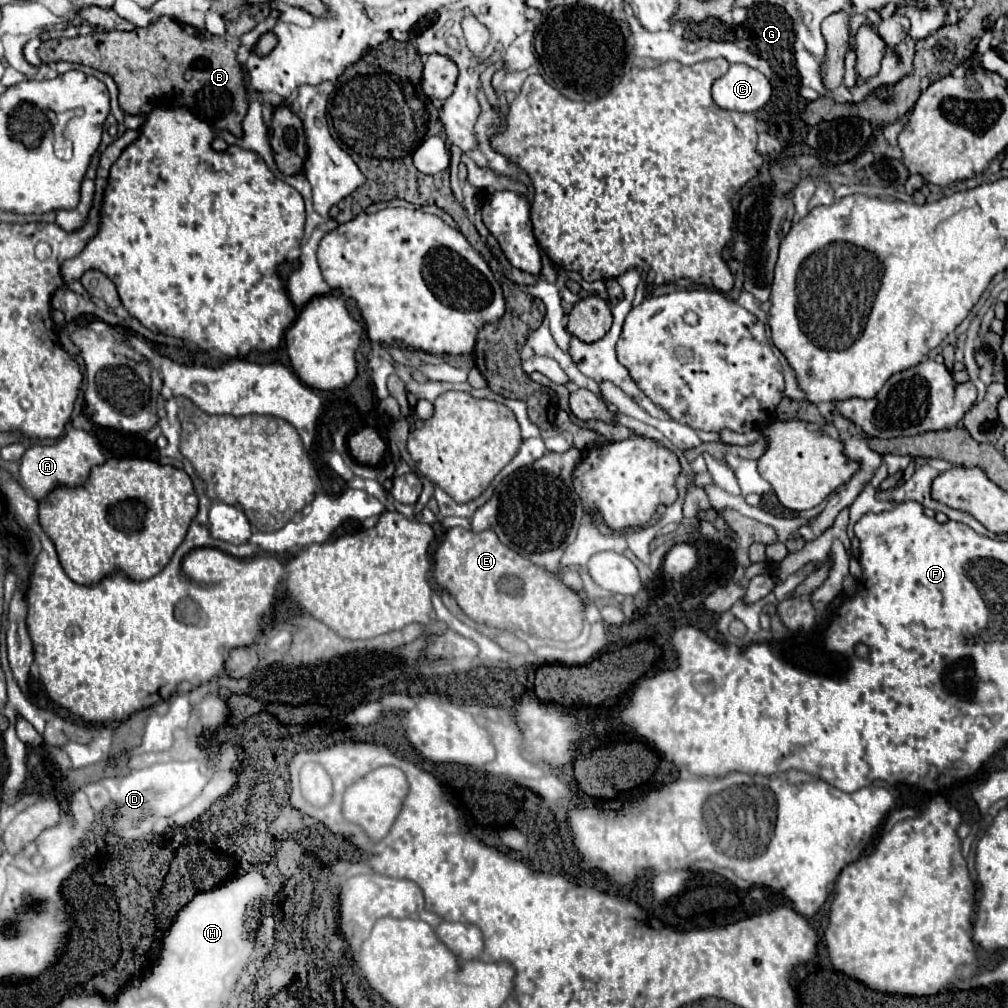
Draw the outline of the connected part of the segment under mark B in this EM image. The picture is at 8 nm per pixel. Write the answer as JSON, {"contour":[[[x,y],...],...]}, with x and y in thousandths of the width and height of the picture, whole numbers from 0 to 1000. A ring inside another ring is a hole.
{"contour":[[[251,4],[241,8],[235,20],[223,22],[223,36],[205,36],[193,32],[189,26],[178,24],[174,18],[160,16],[146,28],[106,32],[100,42],[94,40],[92,34],[68,40],[47,40],[39,48],[39,58],[45,63],[64,60],[106,71],[118,87],[118,105],[124,113],[146,113],[150,105],[158,101],[174,101],[189,107],[197,105],[199,113],[207,111],[207,123],[211,123],[211,127],[239,133],[239,117],[245,113],[247,99],[243,71],[235,62],[235,50],[237,38],[255,24],[255,18],[257,6]]]}

